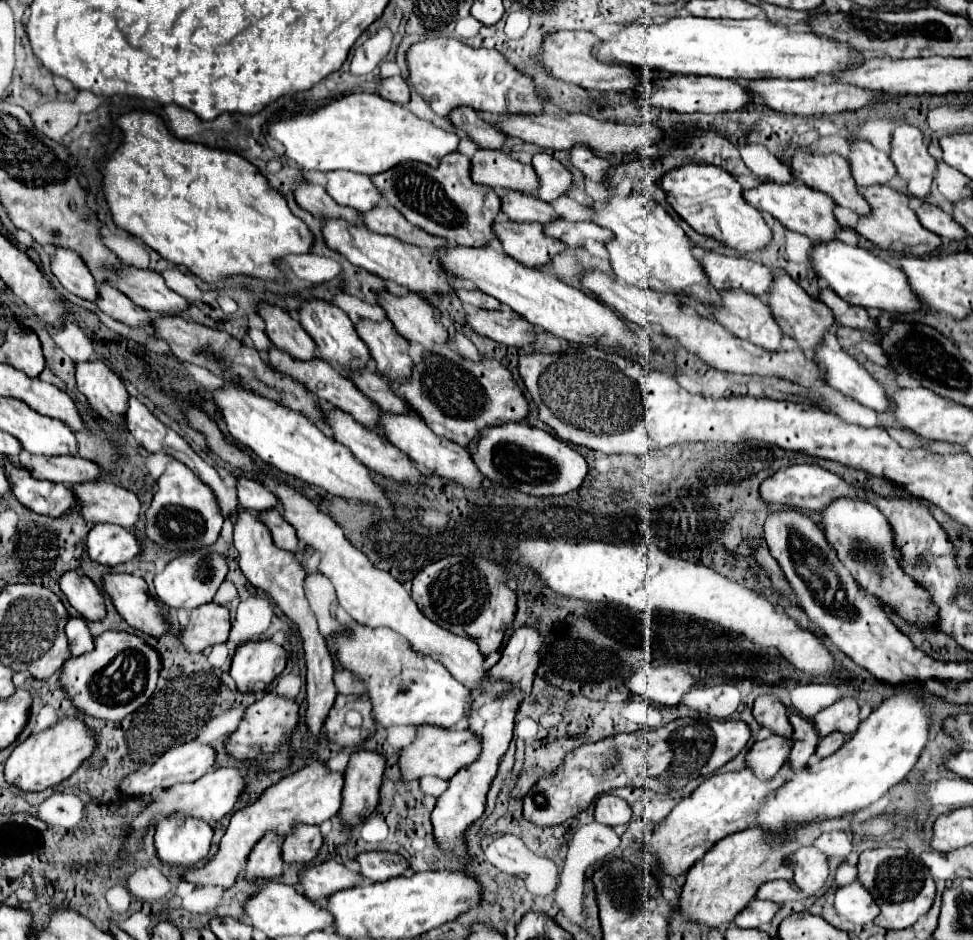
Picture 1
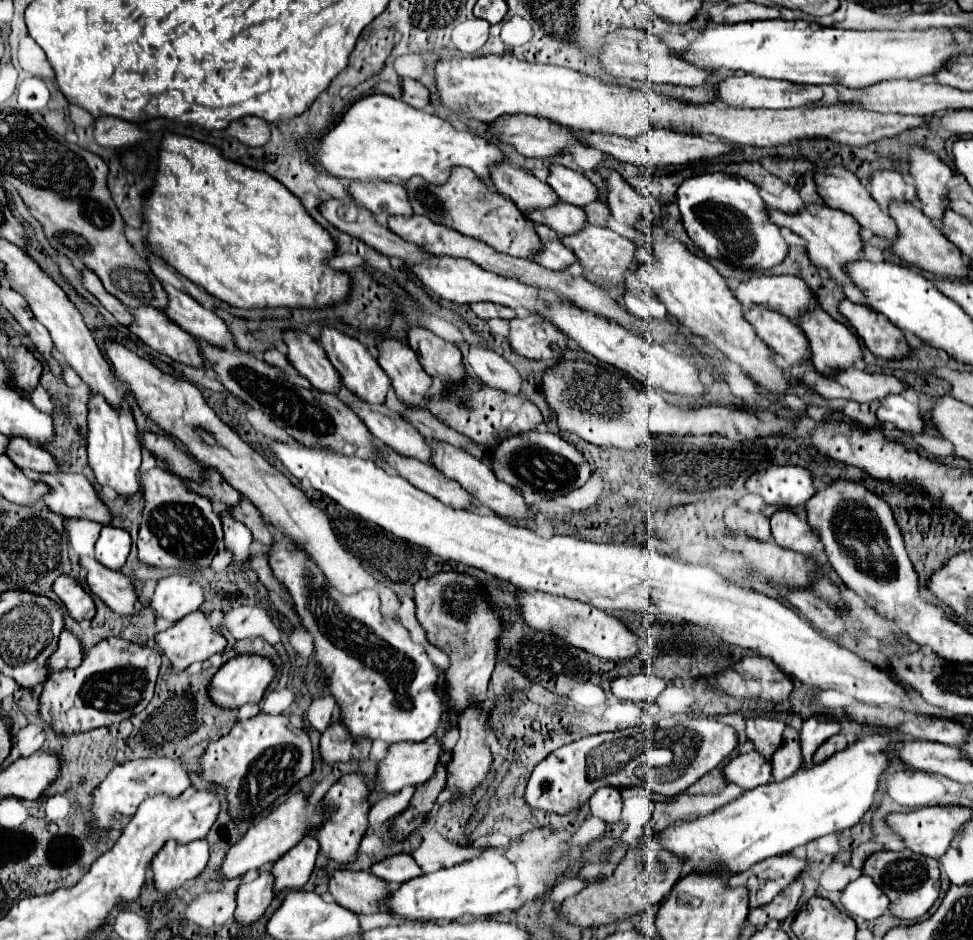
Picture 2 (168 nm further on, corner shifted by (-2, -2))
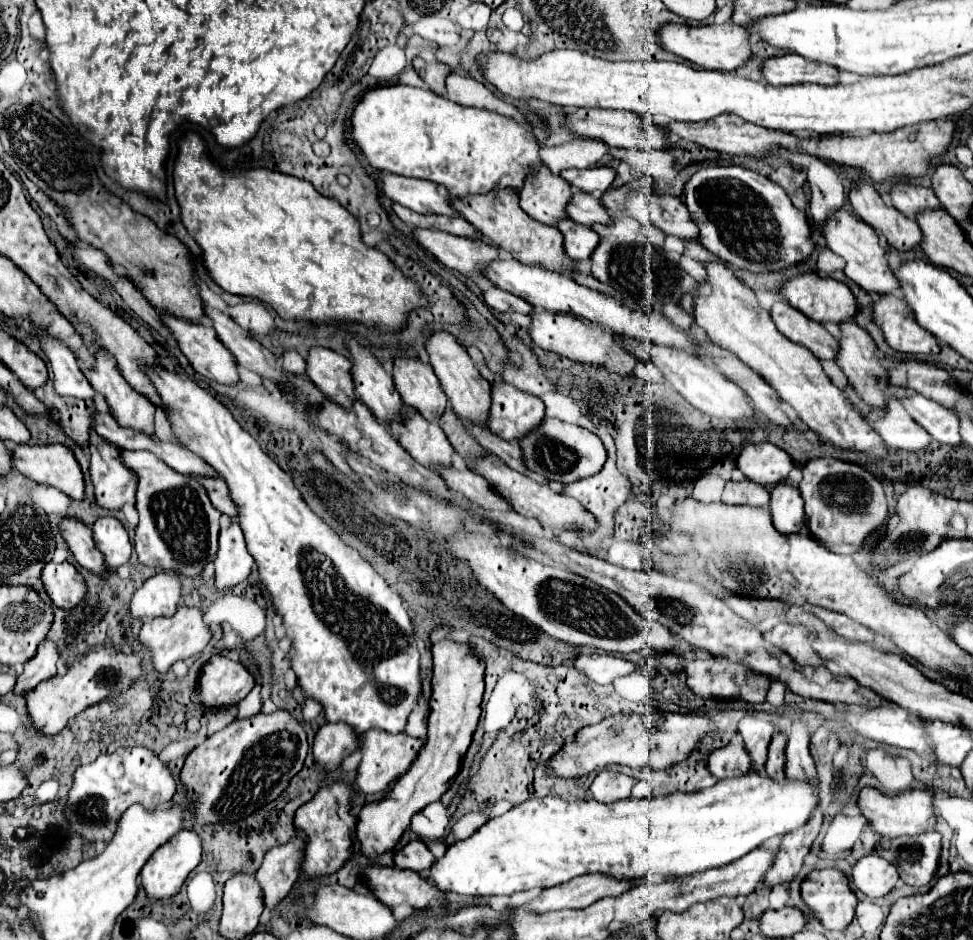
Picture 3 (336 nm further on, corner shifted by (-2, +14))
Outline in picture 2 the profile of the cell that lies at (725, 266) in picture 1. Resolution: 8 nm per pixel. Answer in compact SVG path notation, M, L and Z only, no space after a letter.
M751 276L747 280L743 280L741 284L737 284L737 288L733 290L733 296L743 304L743 308L749 306L763 306L775 312L781 312L787 318L797 318L799 312L803 312L805 308L811 306L811 290L809 286L797 278L797 276Z

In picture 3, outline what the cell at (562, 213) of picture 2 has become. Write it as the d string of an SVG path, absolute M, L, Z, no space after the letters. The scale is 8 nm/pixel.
M577 192L573 194L569 206L567 206L567 216L583 226L591 224L611 224L611 216L603 202L599 198L593 198L591 194Z

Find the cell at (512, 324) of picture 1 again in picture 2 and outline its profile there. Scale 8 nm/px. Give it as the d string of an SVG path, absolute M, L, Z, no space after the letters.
M529 314L525 318L513 318L509 322L507 340L519 356L531 360L555 358L567 346L567 338L549 322L541 320L541 316L537 314Z

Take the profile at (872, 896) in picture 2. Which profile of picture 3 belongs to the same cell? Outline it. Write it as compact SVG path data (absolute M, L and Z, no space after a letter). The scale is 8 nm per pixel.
M877 854L863 856L853 866L853 884L869 898L881 898L889 894L897 880L897 868Z

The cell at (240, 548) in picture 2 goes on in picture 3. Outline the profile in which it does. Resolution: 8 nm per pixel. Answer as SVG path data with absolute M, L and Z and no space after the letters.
M233 524L227 530L221 530L219 552L215 558L215 588L221 592L237 586L249 576L253 564L255 560L247 552L245 536L239 524Z

